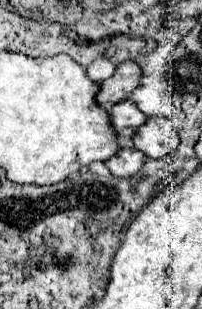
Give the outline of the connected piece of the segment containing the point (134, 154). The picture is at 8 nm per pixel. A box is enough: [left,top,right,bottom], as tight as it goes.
[106,148,146,178]

